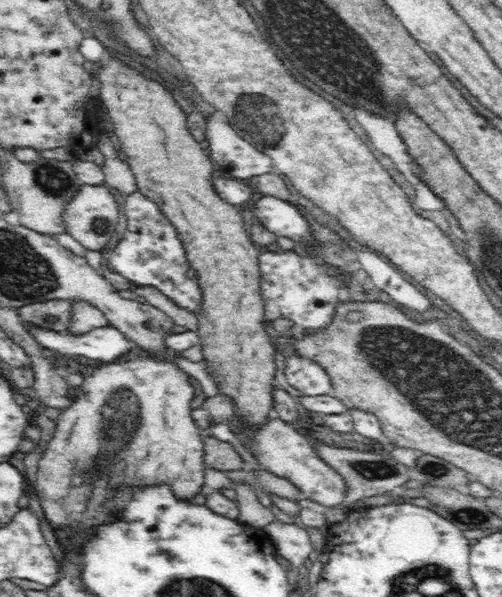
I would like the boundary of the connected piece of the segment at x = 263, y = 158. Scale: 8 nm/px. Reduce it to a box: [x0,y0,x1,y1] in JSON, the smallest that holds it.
[206,112,274,180]

